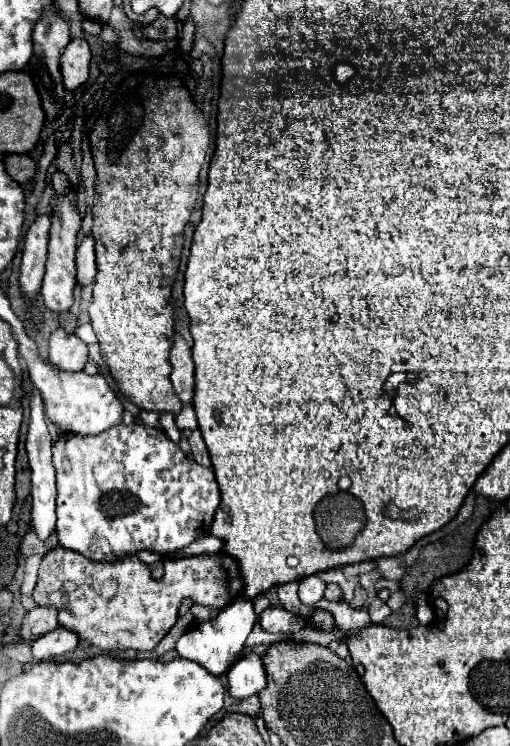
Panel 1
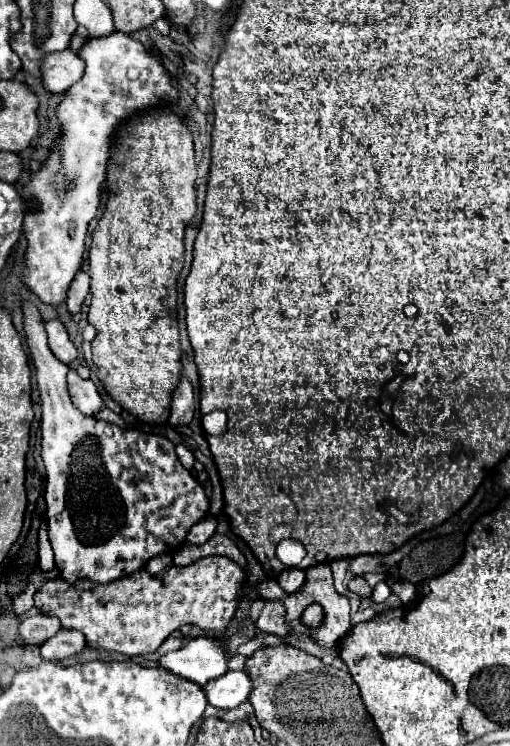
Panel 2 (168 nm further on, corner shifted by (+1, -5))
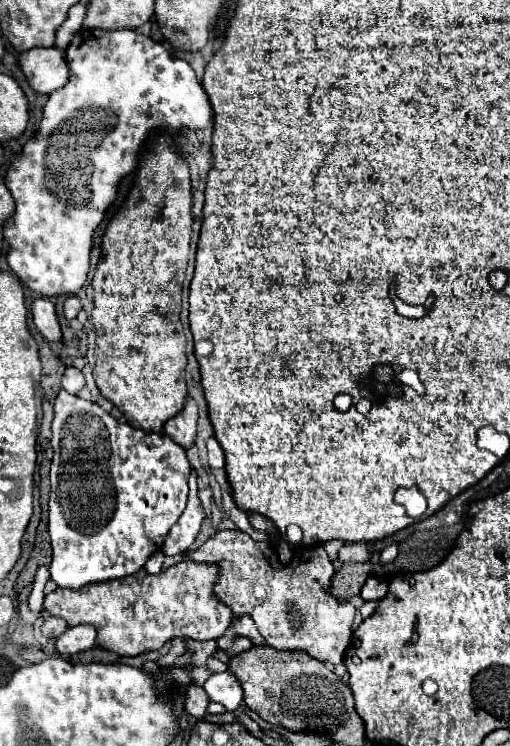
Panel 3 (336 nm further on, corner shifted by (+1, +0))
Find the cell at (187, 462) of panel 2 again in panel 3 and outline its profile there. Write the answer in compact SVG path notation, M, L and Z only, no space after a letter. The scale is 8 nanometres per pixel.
M191 470L187 510L183 512L183 518L179 518L179 522L169 530L165 544L163 544L163 554L175 556L175 554L189 550L191 544L195 542L195 538L199 536L203 520L205 520L205 508L203 508L201 500L197 498L197 474L195 474L195 470Z

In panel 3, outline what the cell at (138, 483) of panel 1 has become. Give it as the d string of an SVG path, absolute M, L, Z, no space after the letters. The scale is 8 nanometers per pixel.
M59 390L55 402L53 402L53 434L51 434L51 446L53 446L53 460L51 460L51 498L49 498L49 536L51 536L51 546L53 546L53 562L51 562L51 580L59 588L71 588L79 590L81 586L95 584L95 582L105 582L105 580L115 580L115 578L125 578L135 574L143 564L147 562L149 556L161 550L165 536L169 530L175 526L179 516L183 514L187 506L187 478L189 478L189 460L185 456L185 450L177 446L167 434L151 434L143 430L135 430L129 424L117 422L109 412L105 412L99 404L87 402L75 394L69 394L67 390Z

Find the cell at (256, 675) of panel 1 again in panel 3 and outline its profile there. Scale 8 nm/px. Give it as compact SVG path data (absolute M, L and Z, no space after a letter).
M231 670L219 672L219 674L211 674L205 684L203 690L207 692L211 702L219 702L223 704L229 712L237 710L243 702L243 688L239 678L235 678L235 674Z

